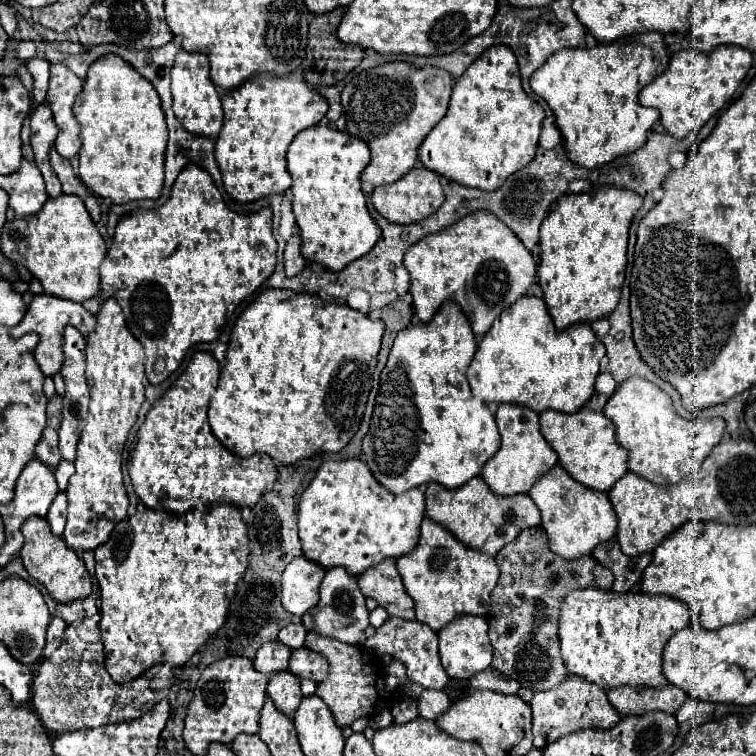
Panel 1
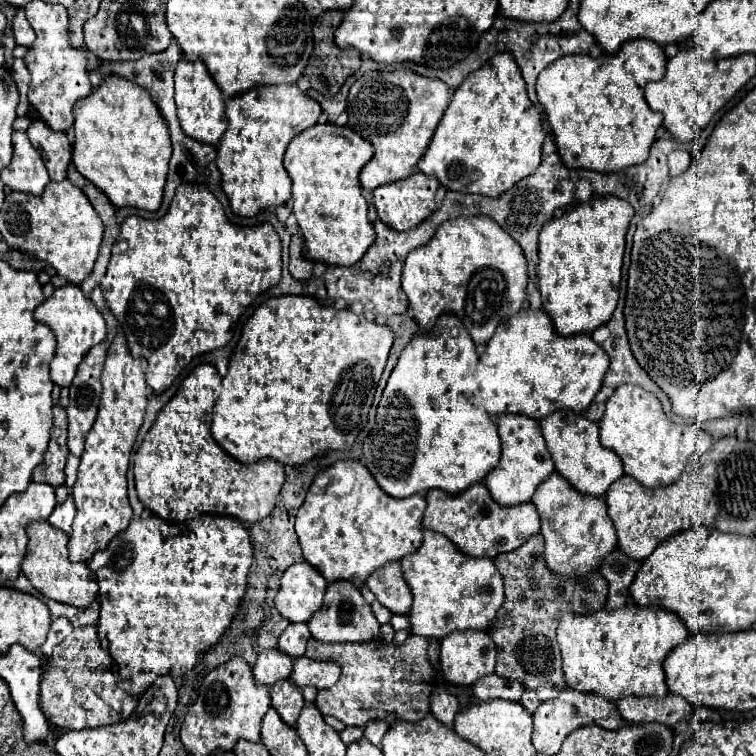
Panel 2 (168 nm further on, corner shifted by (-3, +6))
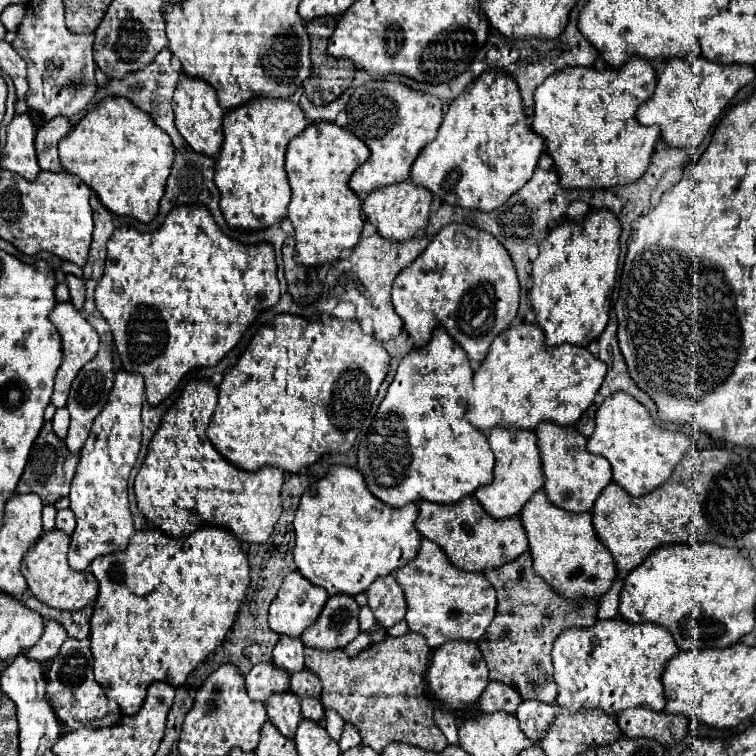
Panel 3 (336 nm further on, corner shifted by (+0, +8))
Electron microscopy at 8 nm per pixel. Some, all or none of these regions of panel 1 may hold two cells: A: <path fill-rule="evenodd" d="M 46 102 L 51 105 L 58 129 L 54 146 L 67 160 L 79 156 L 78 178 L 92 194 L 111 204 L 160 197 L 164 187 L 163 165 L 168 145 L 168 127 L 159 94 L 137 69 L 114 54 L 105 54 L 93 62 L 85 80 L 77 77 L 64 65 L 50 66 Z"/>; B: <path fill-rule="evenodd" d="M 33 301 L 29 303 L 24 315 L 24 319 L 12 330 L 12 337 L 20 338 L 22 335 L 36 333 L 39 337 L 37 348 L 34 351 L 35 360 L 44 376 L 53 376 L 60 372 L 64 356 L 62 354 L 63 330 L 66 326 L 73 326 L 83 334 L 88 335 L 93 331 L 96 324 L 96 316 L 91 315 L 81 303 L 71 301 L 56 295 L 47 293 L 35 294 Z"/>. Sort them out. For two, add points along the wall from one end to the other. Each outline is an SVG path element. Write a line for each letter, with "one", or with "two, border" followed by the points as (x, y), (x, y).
A: two, border (84, 80), (72, 106), (74, 117), (79, 126), (78, 136), (81, 145), (78, 155)
B: one

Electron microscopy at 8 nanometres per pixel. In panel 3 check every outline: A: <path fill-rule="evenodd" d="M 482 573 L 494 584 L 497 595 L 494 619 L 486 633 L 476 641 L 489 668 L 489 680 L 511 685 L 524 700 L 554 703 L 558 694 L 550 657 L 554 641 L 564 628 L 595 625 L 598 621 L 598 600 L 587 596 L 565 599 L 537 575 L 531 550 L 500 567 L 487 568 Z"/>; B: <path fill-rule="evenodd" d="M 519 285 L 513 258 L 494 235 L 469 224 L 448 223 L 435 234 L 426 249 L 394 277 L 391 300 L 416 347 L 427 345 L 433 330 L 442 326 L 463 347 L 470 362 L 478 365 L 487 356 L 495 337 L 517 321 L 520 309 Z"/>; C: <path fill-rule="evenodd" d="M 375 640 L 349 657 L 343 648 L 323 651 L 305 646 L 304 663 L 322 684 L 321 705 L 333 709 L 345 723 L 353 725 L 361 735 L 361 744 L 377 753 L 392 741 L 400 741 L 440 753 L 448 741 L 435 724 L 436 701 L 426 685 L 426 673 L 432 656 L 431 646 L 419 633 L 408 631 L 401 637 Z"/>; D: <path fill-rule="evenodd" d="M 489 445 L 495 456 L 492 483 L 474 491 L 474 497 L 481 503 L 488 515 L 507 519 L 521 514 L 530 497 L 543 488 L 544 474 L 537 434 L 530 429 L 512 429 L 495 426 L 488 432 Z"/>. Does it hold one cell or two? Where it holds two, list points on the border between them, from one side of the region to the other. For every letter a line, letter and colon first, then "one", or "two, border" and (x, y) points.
A: one
B: one
C: one
D: one

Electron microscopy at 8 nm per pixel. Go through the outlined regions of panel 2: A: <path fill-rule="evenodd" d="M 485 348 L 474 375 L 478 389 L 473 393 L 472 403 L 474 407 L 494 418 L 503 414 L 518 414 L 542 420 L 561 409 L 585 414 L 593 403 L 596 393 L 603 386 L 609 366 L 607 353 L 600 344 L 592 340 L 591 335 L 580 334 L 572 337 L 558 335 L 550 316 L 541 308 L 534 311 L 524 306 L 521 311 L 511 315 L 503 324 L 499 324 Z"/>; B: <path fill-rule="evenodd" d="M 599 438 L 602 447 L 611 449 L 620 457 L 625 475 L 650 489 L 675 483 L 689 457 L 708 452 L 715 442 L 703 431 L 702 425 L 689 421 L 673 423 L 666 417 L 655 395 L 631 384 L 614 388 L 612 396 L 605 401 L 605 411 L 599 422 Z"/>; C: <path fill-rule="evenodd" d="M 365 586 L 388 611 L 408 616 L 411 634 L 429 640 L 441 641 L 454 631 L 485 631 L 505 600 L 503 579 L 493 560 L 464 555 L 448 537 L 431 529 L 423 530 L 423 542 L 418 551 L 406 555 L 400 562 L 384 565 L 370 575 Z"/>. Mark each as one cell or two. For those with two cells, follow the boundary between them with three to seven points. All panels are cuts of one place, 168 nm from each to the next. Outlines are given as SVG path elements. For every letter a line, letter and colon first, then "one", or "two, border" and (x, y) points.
A: one
B: one
C: two, border (399, 562), (403, 579), (412, 596), (411, 606), (407, 614)

